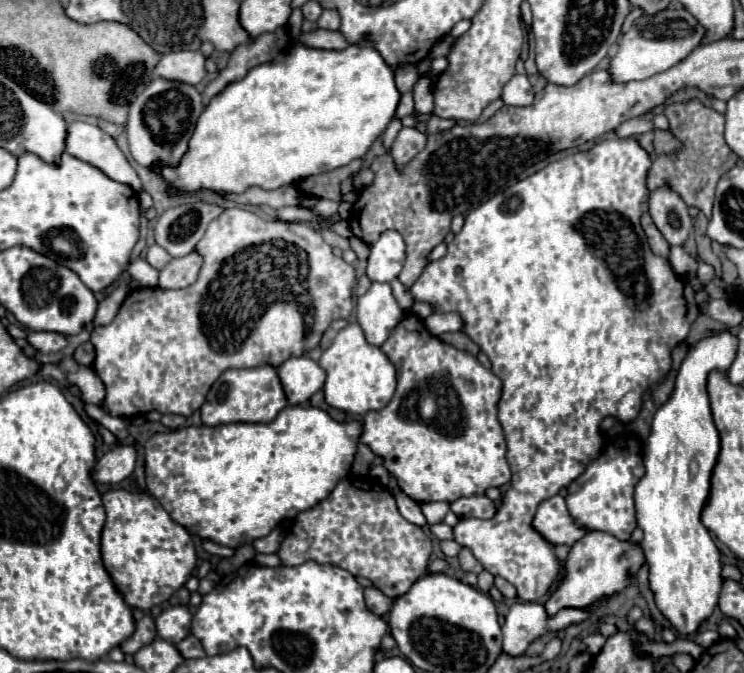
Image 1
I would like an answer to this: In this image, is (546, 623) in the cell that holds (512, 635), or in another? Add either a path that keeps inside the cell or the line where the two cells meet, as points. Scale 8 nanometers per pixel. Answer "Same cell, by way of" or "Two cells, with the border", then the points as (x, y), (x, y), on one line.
Same cell, by way of (529, 636)

